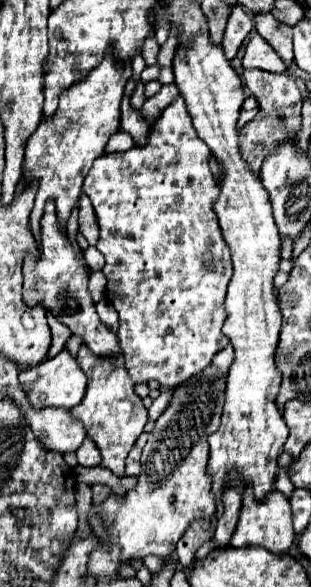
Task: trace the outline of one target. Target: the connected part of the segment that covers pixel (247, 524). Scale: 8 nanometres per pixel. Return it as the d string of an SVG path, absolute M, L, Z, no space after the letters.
M250 487L244 489L242 497L242 511L240 511L240 521L234 531L234 539L230 545L234 547L264 547L274 555L284 555L294 543L294 529L292 529L292 513L290 513L290 501L278 493L272 491L266 495L266 501L258 503L254 495L250 495Z

